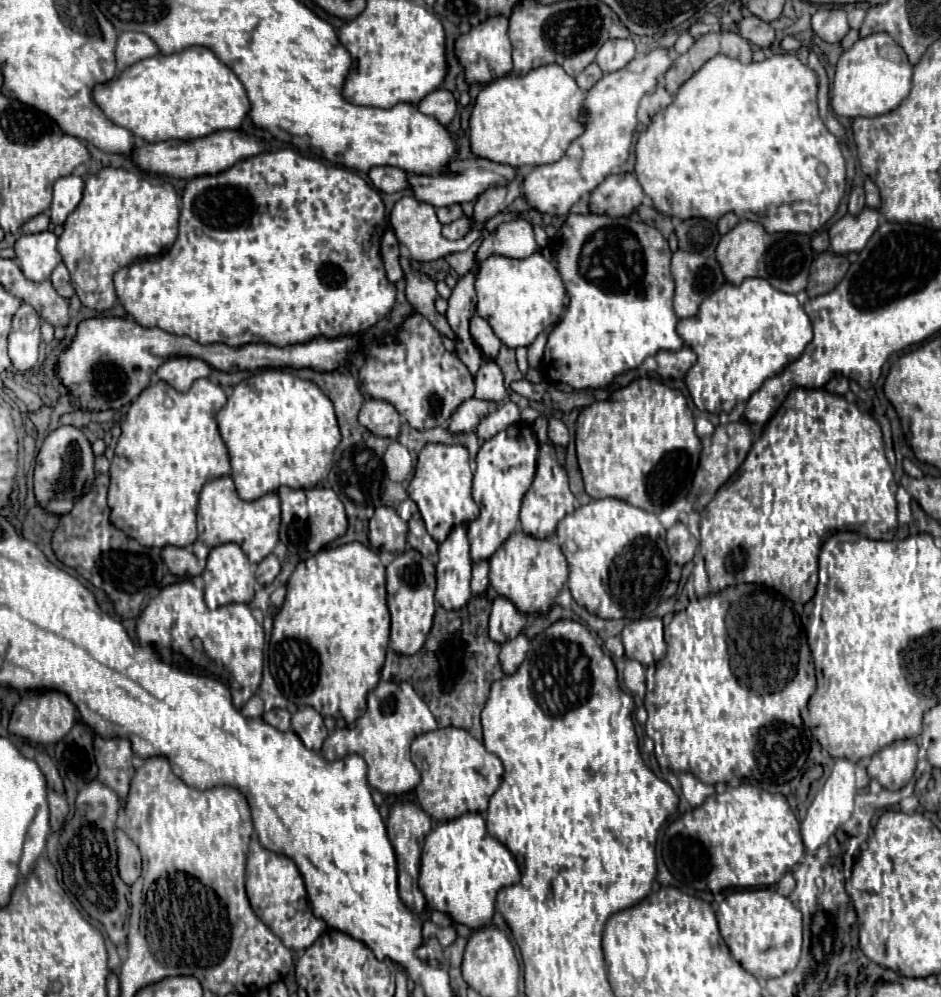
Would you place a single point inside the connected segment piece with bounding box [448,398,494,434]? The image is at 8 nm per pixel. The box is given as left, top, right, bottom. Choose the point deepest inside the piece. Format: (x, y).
(468, 415)

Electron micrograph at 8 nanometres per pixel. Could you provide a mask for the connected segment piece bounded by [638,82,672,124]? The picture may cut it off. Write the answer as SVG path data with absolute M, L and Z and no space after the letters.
M660 82L656 86L656 90L652 94L646 94L642 100L640 100L640 108L638 108L638 120L642 124L648 124L652 120L652 116L656 114L656 110L668 106L672 102L672 96L666 92L664 84Z

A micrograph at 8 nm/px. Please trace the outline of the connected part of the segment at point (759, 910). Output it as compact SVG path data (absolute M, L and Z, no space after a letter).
M774 887L732 892L720 903L716 916L732 956L758 980L778 978L796 968L802 948L802 914Z

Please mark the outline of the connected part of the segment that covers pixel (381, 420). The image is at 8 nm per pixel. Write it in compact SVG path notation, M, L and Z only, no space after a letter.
M368 398L362 404L358 420L372 434L388 436L388 438L396 438L400 432L400 424L402 424L400 414L396 412L396 408L390 402L374 400L374 398Z

